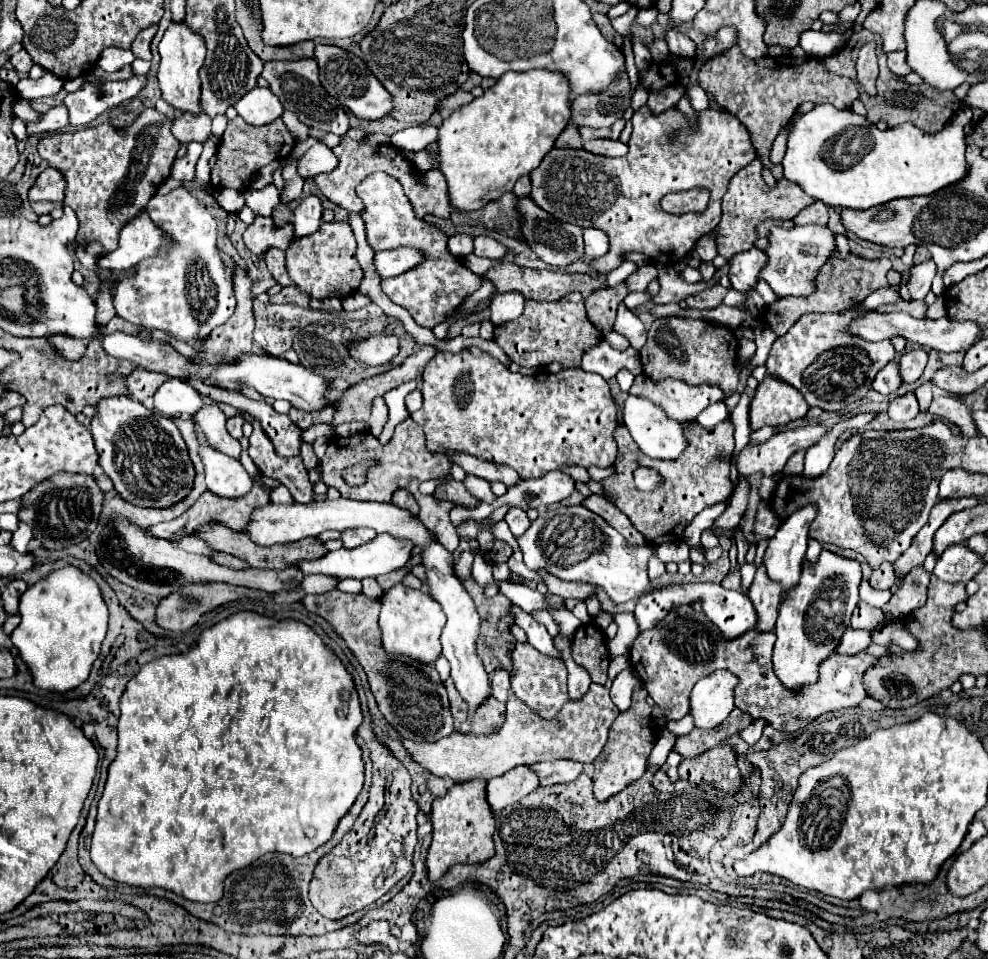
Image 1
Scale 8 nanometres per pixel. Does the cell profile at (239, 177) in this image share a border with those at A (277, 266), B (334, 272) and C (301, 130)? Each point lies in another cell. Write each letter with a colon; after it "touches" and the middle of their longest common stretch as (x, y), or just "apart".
A: apart
B: apart
C: touches (288, 129)

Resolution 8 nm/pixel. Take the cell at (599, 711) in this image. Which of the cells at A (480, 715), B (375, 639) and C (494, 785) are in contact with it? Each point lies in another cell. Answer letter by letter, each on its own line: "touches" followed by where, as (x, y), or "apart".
A: touches (496, 729)
B: touches (428, 740)
C: touches (509, 769)

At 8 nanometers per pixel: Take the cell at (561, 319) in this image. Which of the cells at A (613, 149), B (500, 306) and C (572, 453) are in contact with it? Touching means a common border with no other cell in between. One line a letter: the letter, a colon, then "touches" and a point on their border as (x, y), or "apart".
A: apart
B: touches (514, 319)
C: touches (570, 367)

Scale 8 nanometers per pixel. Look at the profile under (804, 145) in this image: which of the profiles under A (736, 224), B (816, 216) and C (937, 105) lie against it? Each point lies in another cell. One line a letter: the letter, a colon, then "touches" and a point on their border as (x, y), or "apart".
A: touches (802, 188)
B: touches (824, 203)
C: touches (922, 129)

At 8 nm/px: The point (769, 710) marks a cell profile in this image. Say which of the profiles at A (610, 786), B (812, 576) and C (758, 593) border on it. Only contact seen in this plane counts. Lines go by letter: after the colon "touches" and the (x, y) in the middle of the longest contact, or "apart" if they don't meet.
A: touches (645, 688)
B: touches (780, 679)
C: touches (763, 631)

